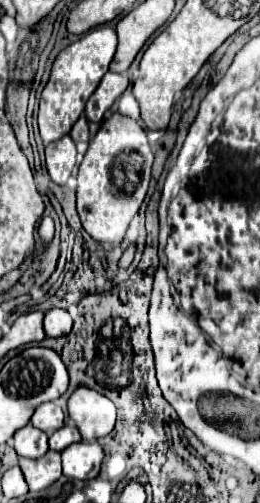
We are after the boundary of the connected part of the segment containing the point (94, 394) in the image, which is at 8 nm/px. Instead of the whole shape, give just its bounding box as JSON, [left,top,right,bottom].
[68,387,116,441]

